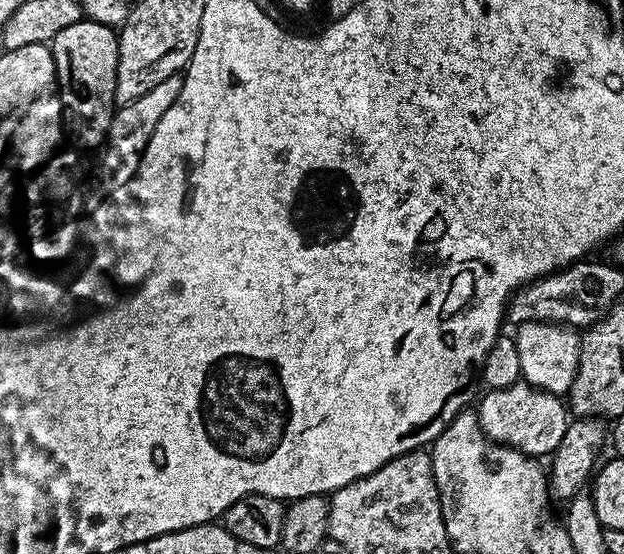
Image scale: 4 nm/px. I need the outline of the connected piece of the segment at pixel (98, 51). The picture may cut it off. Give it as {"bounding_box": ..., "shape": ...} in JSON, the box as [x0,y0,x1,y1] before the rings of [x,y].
{"bounding_box":[51,18,119,148],"shape":[[[82,18],[81,22],[67,25],[67,29],[61,30],[51,44],[63,119],[68,134],[70,131],[82,143],[82,148],[100,148],[109,137],[113,113],[118,106],[115,93],[119,65],[118,38],[118,32],[114,28]]]}

